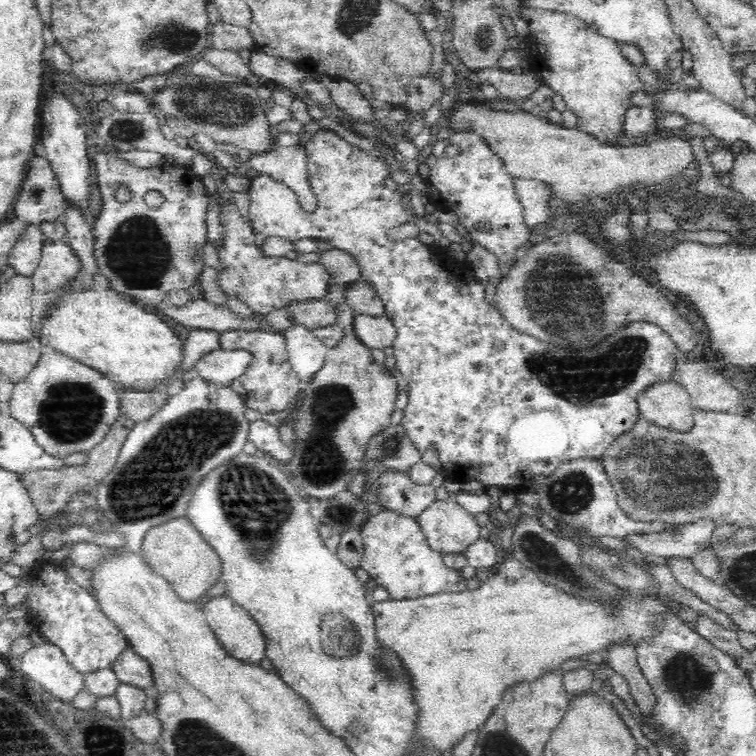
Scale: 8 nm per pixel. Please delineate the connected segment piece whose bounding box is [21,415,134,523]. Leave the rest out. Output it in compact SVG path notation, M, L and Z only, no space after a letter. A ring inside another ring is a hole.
M122 415L122 417L110 426L108 436L102 440L102 444L94 447L87 453L87 460L84 464L68 466L63 469L38 469L26 471L23 476L24 485L27 486L31 498L40 513L42 523L54 516L55 512L62 508L70 498L79 491L82 493L95 493L96 487L102 482L105 476L114 468L120 451L124 446L128 434L132 432L134 423Z

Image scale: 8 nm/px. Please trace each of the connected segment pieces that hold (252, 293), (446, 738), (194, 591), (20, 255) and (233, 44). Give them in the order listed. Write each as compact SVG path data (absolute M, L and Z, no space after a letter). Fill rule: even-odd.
M232 199L228 206L219 214L220 222L224 227L224 238L217 248L222 270L218 272L218 279L226 296L236 295L258 316L266 316L275 309L288 306L292 301L308 299L326 299L331 274L320 262L302 263L296 259L284 257L266 257L263 251L255 244L254 229L250 220L240 215Z
M505 553L504 561L498 566L496 574L482 581L478 588L467 588L462 592L441 592L413 599L392 600L389 598L384 601L376 601L371 607L376 621L376 635L378 635L380 643L384 647L396 650L398 655L406 660L406 666L410 668L410 672L414 676L414 682L416 682L414 686L416 686L416 692L418 692L416 694L418 702L416 703L420 705L419 744L427 744L428 747L436 749L442 755L444 752L448 752L452 746L454 747L456 743L460 742L467 732L477 729L480 724L486 722L496 705L500 704L504 691L508 687L512 687L516 683L532 682L546 672L556 671L569 658L586 656L586 654L593 655L594 652L605 653L608 649L612 649L612 644L617 646L618 644L632 642L637 646L639 643L652 641L652 638L661 634L658 622L666 622L668 616L676 612L676 608L672 610L672 605L672 603L662 600L662 597L660 598L660 596L652 594L650 589L641 591L640 596L632 595L628 590L624 590L620 596L614 596L606 600L598 599L598 597L572 595L572 593L560 589L558 585L548 584L547 581L540 579L531 568L524 566L514 556L510 556L509 553Z
M186 517L174 518L164 524L151 528L144 535L139 555L148 563L158 576L166 579L176 591L178 598L184 602L196 602L198 598L207 596L208 590L218 582L222 576L222 561L214 547L204 537L194 523Z
M29 225L21 237L14 243L8 254L8 266L16 275L31 276L41 257L41 248L46 242L37 225Z
M219 21L210 25L210 35L212 46L217 49L254 49L253 38L247 27Z

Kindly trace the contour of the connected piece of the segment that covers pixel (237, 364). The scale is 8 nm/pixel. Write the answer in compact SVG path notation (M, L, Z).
M224 350L208 352L195 365L201 378L213 384L228 385L246 372L252 354L245 350Z

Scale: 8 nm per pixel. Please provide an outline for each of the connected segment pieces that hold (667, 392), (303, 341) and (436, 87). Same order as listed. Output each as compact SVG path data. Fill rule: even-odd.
M676 382L654 384L638 398L641 418L675 432L690 432L695 412L688 392Z
M292 324L285 335L289 362L303 386L310 385L315 375L324 367L328 348L303 324Z
M429 73L428 76L411 82L408 91L410 91L410 100L407 102L406 111L410 116L416 112L426 114L444 96L444 84Z

